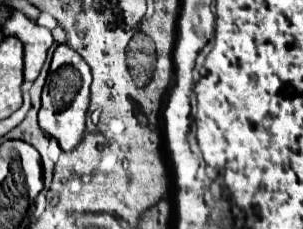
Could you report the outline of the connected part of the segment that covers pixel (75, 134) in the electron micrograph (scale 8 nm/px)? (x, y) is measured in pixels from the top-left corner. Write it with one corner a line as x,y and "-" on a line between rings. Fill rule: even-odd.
59,45
53,53
49,81
45,83
45,89
43,89
43,105
39,111
39,125
47,135
55,137
59,141
61,149
65,149
65,151
73,149
81,141
81,135
85,129
85,113
87,113
87,105
89,105
89,85
91,85
91,71
89,71
89,65
85,63
85,59
69,45
-
63,67
69,67
73,73
71,85
51,87
57,71

